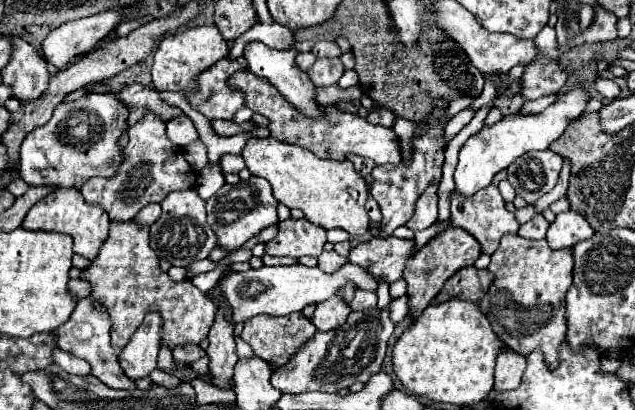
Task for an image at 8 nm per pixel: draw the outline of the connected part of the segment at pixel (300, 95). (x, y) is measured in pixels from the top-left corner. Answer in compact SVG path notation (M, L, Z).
M252 41L252 43L248 43L248 45L244 47L244 59L246 59L246 63L248 63L248 69L250 69L252 73L256 73L258 77L268 79L268 81L280 91L280 95L282 95L288 103L292 103L296 109L300 109L300 111L306 113L308 117L320 117L320 109L318 109L316 99L314 99L312 81L308 79L308 75L306 75L304 71L300 71L300 69L296 67L296 61L294 61L294 57L299 53L310 52L313 46L313 41L295 42L292 49L288 49L288 51L276 51L276 49L266 47L266 45L260 43L260 41Z

